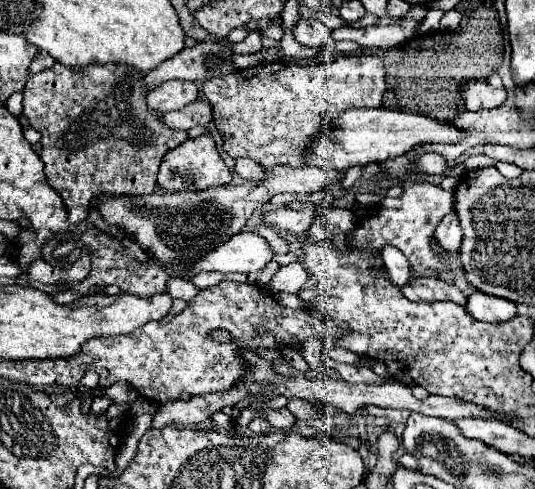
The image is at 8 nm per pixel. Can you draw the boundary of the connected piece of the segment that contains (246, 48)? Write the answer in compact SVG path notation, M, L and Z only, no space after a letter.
M254 30L250 32L242 42L237 44L228 44L232 48L232 52L236 54L248 54L248 52L260 52L262 50L261 36L263 35L261 30Z

